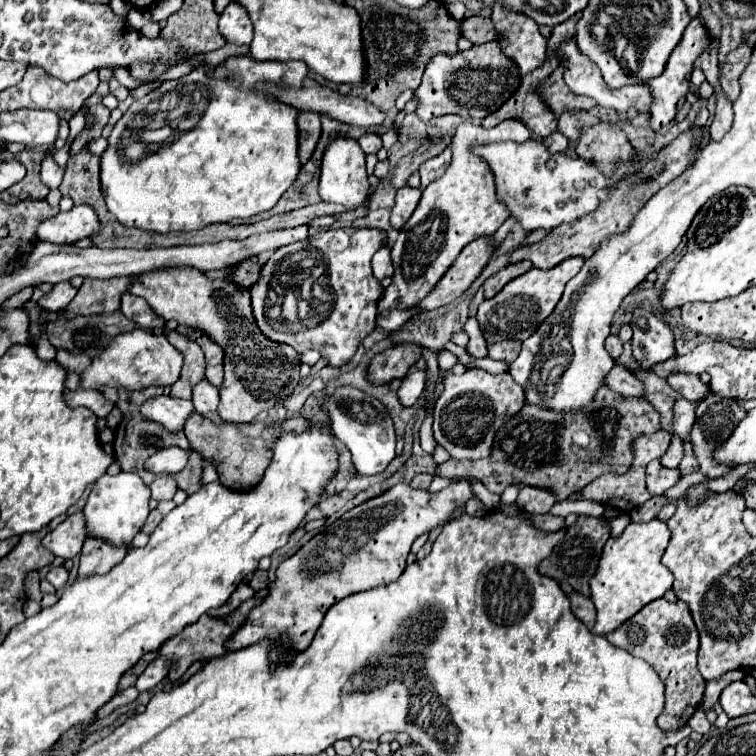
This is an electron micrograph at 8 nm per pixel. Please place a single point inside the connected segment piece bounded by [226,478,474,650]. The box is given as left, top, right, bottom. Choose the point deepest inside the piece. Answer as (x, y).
(366, 547)

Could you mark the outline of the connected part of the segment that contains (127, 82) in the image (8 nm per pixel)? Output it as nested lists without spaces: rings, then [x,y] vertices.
[[[117,67],[113,70],[114,77],[128,90],[134,90],[141,85],[140,80],[130,76],[127,69],[122,67]]]

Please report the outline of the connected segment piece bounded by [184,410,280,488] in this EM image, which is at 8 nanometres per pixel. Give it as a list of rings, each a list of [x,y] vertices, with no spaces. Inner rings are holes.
[[[194,410],[192,416],[188,418],[186,426],[184,426],[184,432],[186,432],[186,438],[190,440],[190,446],[194,450],[198,450],[202,456],[206,456],[208,462],[214,462],[218,466],[220,480],[226,486],[230,486],[230,488],[252,488],[260,480],[260,476],[264,474],[264,468],[270,462],[268,446],[278,436],[280,430],[266,430],[264,424],[252,422],[252,424],[246,424],[246,436],[232,438],[236,432],[234,424],[216,426],[212,420],[204,418],[200,412]],[[262,432],[264,432],[264,440],[262,440]],[[246,456],[248,456],[248,470],[240,470]]]

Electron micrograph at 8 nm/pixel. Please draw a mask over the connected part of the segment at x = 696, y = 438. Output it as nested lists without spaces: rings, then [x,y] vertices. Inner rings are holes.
[[[710,394],[708,398],[704,398],[698,404],[696,422],[694,422],[692,432],[690,432],[690,444],[694,448],[694,454],[696,454],[698,464],[700,464],[700,472],[704,476],[722,478],[734,470],[734,466],[716,466],[716,462],[712,462],[712,450],[716,450],[716,446],[720,446],[720,442],[724,442],[724,438],[728,438],[728,434],[732,434],[732,430],[736,428],[740,418],[744,418],[744,414],[746,414],[746,410],[740,408],[740,404],[734,398],[722,398],[716,394]]]

